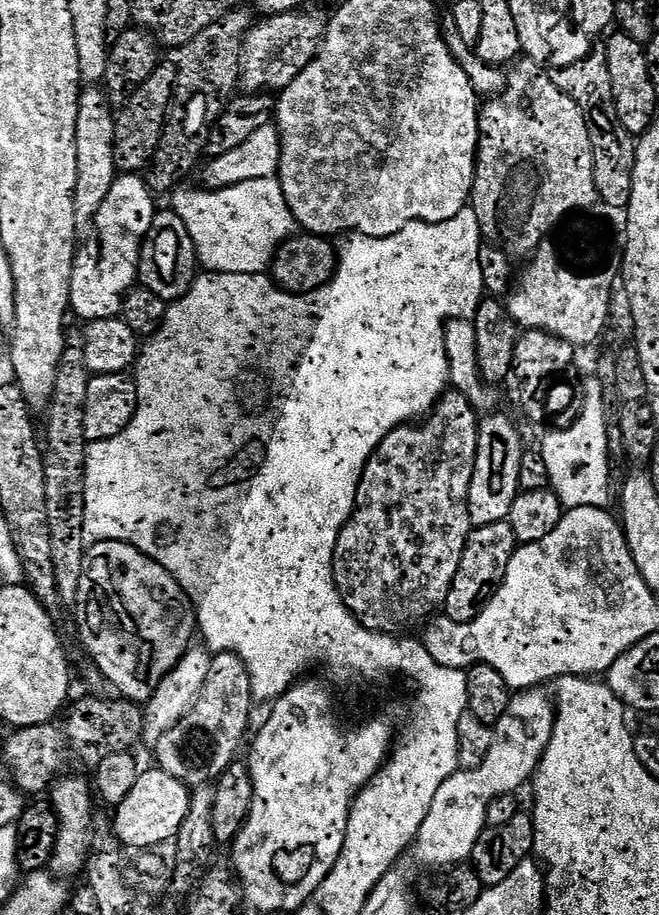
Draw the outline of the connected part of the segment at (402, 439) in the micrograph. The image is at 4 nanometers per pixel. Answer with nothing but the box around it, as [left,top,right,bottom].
[336,391,480,636]

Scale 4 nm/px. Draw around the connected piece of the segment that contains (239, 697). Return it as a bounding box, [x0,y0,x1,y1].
[155,652,252,790]

